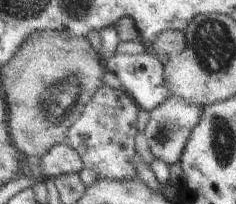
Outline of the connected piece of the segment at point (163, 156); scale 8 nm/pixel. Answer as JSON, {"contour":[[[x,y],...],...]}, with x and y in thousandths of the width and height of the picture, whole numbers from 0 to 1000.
{"contour":[[[729,466],[691,515],[648,534],[636,549],[636,583],[610,652],[627,721],[653,770],[712,799],[720,814],[758,804],[809,652],[843,613],[852,574],[860,574],[860,520],[797,505],[750,466]]]}

